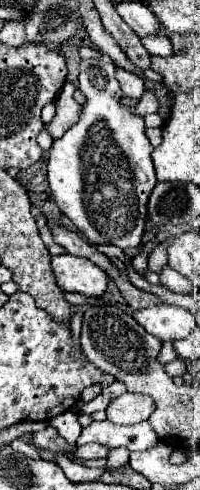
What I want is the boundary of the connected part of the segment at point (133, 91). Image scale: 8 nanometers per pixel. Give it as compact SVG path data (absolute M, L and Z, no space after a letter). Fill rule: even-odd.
M117 69L115 75L117 75L117 81L119 81L123 97L129 97L129 99L141 99L143 97L145 85L137 75L133 75L129 71L123 71L123 69Z

